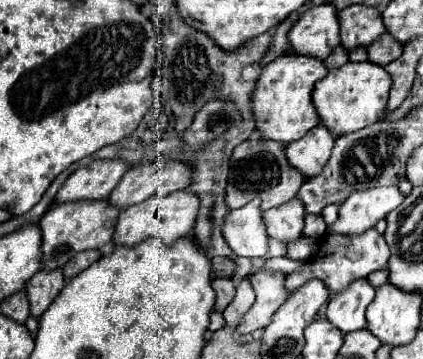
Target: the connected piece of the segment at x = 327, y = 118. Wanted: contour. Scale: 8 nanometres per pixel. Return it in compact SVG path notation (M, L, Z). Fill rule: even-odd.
M347 63L339 69L331 69L313 89L311 99L319 115L319 123L327 127L333 137L341 137L359 131L371 123L383 119L387 107L387 93L391 89L391 75L375 63Z

